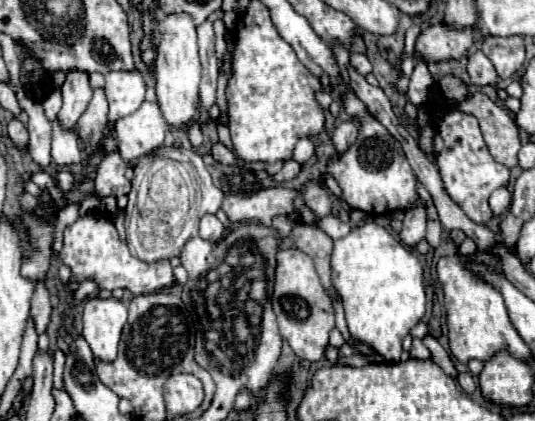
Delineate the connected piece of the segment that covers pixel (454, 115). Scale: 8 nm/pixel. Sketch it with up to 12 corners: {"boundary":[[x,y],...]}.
{"boundary":[[444,113],[436,157],[444,189],[474,223],[492,219],[488,197],[508,185],[478,119]]}

